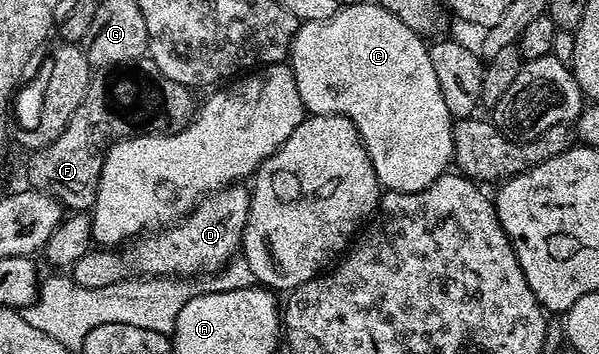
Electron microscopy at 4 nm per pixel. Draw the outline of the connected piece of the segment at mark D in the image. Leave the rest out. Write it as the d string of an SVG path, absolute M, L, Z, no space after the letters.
M240 183L218 189L203 198L177 224L141 235L127 242L119 251L90 251L82 255L82 259L70 266L70 276L82 287L106 287L129 277L188 279L193 275L208 275L219 271L237 256L241 248L251 198L251 192Z

